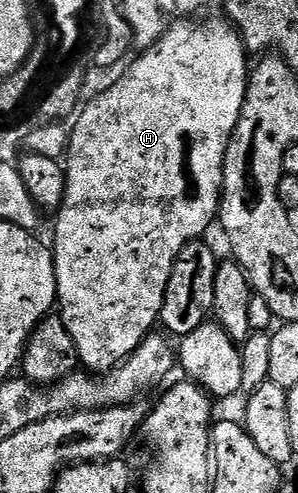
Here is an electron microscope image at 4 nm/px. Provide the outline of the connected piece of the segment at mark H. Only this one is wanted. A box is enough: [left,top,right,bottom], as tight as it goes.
[51,17,251,373]

